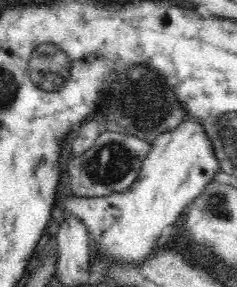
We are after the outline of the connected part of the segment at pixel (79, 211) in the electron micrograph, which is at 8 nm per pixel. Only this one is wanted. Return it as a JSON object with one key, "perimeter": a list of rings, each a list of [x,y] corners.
{"perimeter":[[[189,118],[173,130],[167,130],[153,139],[151,150],[143,161],[139,175],[133,185],[122,192],[113,192],[108,196],[101,197],[77,197],[68,195],[64,199],[64,206],[61,209],[66,214],[72,214],[81,219],[87,226],[91,242],[98,249],[98,253],[106,259],[120,261],[120,263],[136,263],[141,265],[151,251],[156,247],[157,239],[161,237],[163,230],[168,226],[177,226],[183,213],[190,203],[206,188],[206,185],[217,178],[217,156],[211,147],[211,141],[203,126],[195,118]]]}

